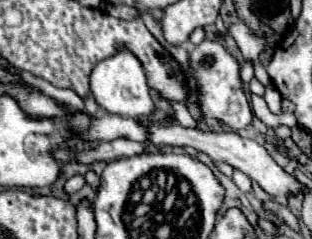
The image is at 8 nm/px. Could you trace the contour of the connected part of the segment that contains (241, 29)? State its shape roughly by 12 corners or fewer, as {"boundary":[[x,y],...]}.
{"boundary":[[235,22],[229,34],[243,54],[241,78],[247,84],[263,42]]}

